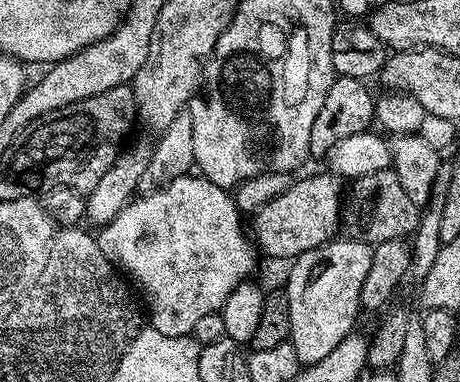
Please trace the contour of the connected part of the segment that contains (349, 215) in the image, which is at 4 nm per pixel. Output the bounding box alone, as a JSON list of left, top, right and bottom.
[343,170,422,244]

